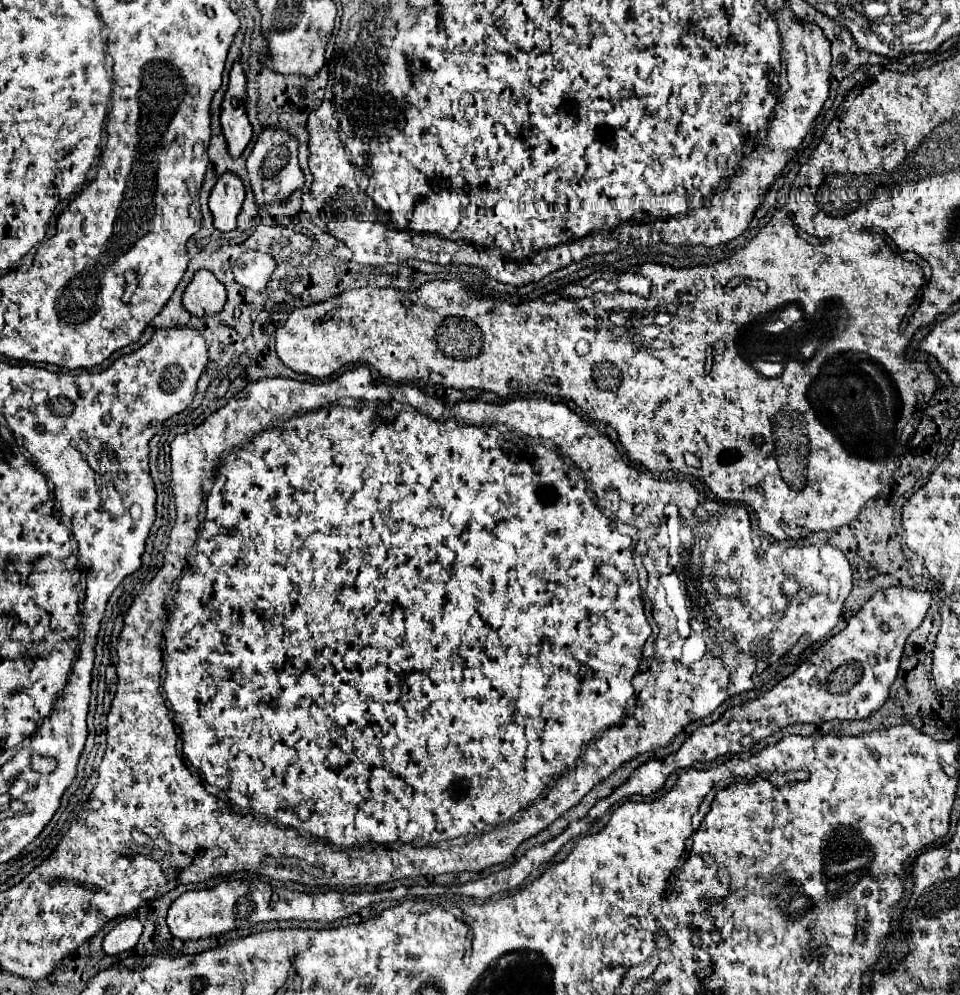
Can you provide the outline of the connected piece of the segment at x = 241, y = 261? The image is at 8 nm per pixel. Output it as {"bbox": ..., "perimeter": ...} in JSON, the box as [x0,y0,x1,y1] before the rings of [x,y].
{"bbox":[234,250,276,292],"perimeter":[[[250,250],[242,254],[234,264],[234,278],[240,286],[250,288],[254,292],[262,292],[276,268],[276,262],[272,256]]]}

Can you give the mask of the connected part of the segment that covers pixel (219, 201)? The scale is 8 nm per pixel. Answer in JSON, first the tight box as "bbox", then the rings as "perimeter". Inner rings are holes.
{"bbox":[210,174,244,232],"perimeter":[[[224,174],[210,194],[210,212],[214,216],[214,228],[230,232],[236,228],[236,216],[244,202],[244,186],[234,174]]]}

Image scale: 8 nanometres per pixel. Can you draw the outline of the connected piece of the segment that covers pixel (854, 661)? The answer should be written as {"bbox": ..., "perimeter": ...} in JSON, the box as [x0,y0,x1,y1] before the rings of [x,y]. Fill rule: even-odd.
{"bbox":[616,586,932,802],"perimeter":[[[892,586],[892,588],[880,588],[878,592],[872,594],[872,598],[848,620],[848,626],[838,632],[836,636],[832,636],[826,644],[822,644],[808,660],[808,664],[800,664],[796,668],[796,672],[792,672],[788,678],[780,680],[772,690],[768,690],[766,694],[758,696],[756,700],[748,700],[740,706],[734,706],[730,710],[726,710],[722,714],[720,720],[716,720],[710,726],[700,726],[694,734],[690,734],[684,744],[680,746],[678,752],[674,752],[672,756],[664,756],[660,760],[648,760],[646,764],[642,764],[640,768],[636,768],[632,772],[632,776],[616,788],[616,802],[640,794],[640,796],[650,796],[652,792],[656,792],[658,788],[662,788],[662,782],[676,770],[676,768],[688,768],[694,762],[712,762],[714,758],[718,758],[720,754],[740,754],[751,749],[758,743],[758,740],[776,734],[776,730],[790,726],[790,724],[824,724],[830,720],[864,720],[868,718],[872,712],[876,712],[880,706],[884,706],[884,702],[888,700],[890,688],[896,680],[898,674],[898,666],[900,666],[900,658],[904,652],[904,642],[906,638],[922,624],[928,608],[930,608],[930,600],[932,600],[932,592],[926,590],[910,590],[910,588],[902,588],[902,586]],[[750,736],[749,744],[743,743],[742,738]]]}

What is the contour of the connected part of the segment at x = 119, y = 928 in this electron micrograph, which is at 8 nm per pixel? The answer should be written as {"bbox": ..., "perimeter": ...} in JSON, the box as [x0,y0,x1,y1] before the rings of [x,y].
{"bbox":[104,917,143,956],"perimeter":[[[130,917],[118,922],[104,938],[104,952],[112,956],[112,954],[133,950],[142,932],[143,925],[136,918]]]}

